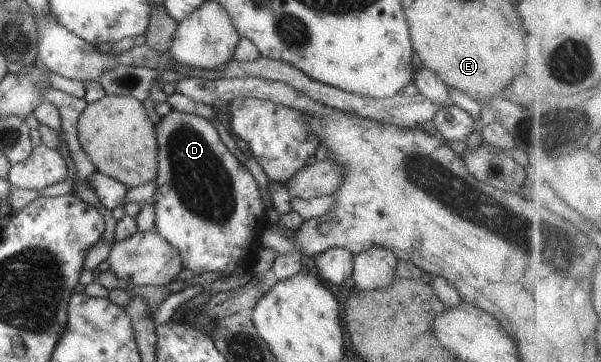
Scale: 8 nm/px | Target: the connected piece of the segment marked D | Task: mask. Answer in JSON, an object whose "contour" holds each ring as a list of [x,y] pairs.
{"contour":[[[172,109],[155,126],[158,141],[158,176],[153,195],[155,231],[175,247],[183,267],[193,273],[217,273],[219,278],[235,273],[239,267],[251,268],[260,237],[267,229],[267,217],[259,185],[253,175],[223,144],[215,126],[197,114]]]}

